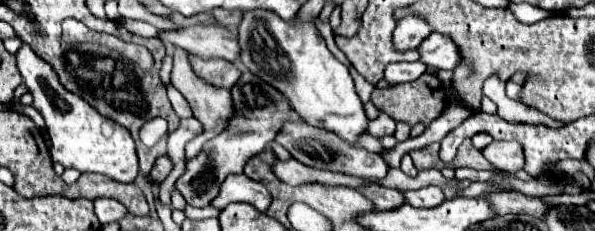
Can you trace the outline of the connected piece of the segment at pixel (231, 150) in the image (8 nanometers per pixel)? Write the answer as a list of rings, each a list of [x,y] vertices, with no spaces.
[[[241,63],[237,67],[241,69],[243,75],[231,89],[235,115],[229,121],[229,127],[221,135],[217,135],[215,139],[207,141],[203,145],[203,151],[195,159],[187,161],[185,173],[175,181],[175,189],[181,191],[185,201],[189,205],[195,205],[195,207],[209,205],[211,199],[217,197],[217,191],[219,191],[223,179],[231,173],[243,173],[243,165],[247,163],[247,159],[261,153],[265,147],[269,147],[269,143],[275,139],[275,133],[287,121],[305,123],[297,115],[297,111],[293,111],[293,107],[289,107],[289,101],[285,99],[285,95],[281,95],[277,89],[273,89],[273,85],[257,79]]]

